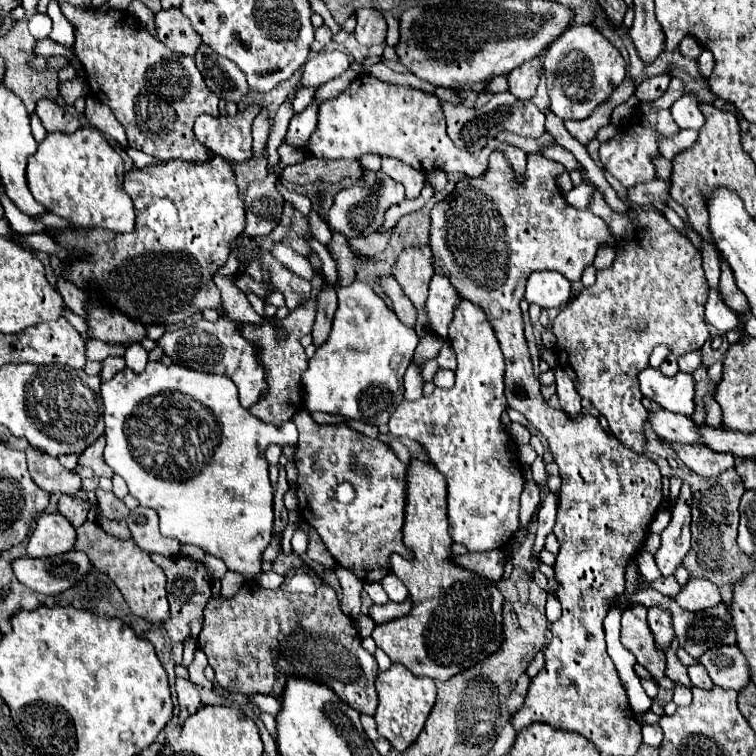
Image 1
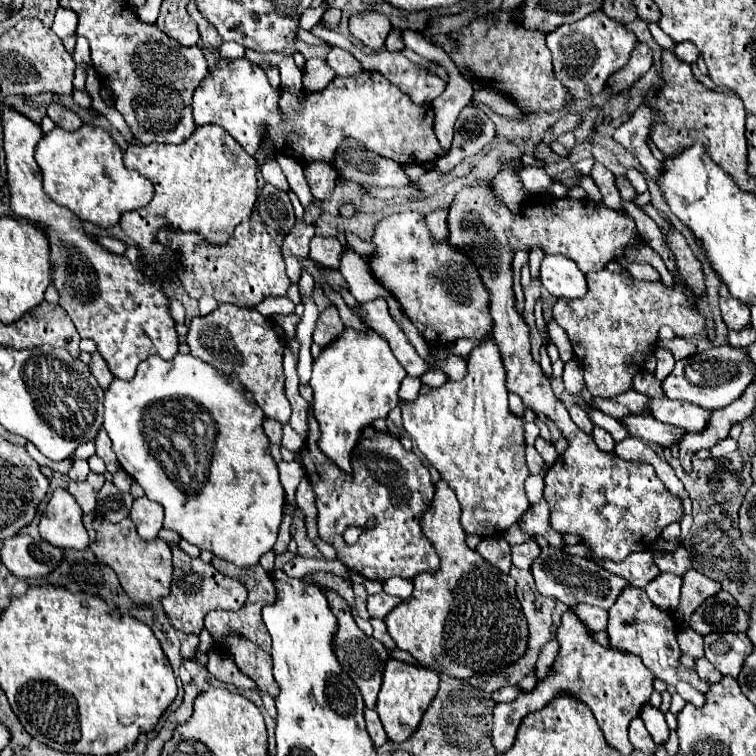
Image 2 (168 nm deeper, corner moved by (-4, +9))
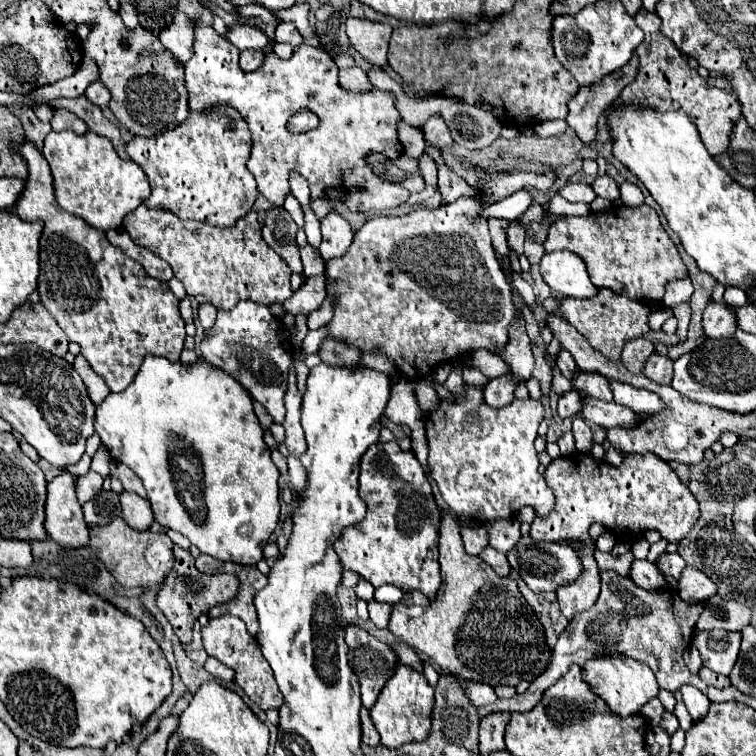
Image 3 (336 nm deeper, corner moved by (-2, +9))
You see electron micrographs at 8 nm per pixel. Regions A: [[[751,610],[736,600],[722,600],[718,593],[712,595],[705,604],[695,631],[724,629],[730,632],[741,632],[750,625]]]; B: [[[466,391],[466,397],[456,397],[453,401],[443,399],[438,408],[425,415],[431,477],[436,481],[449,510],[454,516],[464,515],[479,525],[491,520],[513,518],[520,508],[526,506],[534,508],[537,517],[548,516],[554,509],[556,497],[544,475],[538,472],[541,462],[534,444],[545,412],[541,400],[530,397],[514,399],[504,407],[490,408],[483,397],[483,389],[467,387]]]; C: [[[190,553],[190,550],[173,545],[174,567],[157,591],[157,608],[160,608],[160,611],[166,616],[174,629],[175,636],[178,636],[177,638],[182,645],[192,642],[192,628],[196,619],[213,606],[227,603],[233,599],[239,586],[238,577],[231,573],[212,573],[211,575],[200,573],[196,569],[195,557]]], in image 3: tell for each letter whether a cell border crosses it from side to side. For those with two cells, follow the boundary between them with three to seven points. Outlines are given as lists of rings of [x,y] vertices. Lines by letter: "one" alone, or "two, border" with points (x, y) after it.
A: one
B: one
C: one

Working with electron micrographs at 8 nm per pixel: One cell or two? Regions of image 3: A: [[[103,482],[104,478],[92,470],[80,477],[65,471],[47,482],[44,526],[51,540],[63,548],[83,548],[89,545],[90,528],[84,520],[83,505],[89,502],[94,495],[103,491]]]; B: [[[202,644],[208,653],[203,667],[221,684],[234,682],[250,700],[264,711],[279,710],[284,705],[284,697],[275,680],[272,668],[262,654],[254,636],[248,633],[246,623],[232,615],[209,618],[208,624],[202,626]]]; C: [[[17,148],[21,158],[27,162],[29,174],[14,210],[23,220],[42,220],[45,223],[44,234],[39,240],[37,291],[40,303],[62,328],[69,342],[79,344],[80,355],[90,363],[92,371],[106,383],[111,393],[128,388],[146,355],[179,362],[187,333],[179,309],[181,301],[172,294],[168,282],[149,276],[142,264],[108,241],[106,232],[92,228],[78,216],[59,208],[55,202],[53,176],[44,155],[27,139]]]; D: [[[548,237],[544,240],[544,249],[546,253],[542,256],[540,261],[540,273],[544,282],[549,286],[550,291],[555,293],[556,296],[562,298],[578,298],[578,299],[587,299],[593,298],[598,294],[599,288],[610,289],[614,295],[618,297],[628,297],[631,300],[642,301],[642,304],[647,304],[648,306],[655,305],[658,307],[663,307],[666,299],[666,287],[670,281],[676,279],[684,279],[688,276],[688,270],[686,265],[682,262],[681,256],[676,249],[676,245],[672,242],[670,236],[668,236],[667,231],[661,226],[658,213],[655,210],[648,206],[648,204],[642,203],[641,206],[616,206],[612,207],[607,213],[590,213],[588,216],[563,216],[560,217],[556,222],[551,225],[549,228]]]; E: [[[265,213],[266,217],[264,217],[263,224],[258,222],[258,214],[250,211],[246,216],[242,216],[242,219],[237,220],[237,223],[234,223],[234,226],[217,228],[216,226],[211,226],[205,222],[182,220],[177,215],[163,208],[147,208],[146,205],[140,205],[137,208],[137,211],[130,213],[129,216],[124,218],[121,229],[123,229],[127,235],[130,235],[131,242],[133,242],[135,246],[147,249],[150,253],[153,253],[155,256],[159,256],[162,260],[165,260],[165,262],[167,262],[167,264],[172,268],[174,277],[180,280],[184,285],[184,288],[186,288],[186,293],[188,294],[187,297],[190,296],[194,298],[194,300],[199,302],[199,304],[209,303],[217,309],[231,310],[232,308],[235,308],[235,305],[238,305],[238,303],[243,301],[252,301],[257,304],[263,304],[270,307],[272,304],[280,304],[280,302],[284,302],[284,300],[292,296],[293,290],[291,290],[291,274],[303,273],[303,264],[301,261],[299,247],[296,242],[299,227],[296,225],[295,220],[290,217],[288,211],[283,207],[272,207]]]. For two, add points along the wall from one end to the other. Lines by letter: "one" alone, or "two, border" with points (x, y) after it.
A: two, border (77, 477), (74, 481), (74, 490), (77, 500), (82, 505)
B: two, border (209, 657), (215, 657), (227, 665), (233, 672), (233, 681)
C: one
D: two, border (546, 253), (558, 249), (573, 251), (585, 264), (590, 280), (598, 288)
E: two, border (263, 224), (261, 235), (265, 243), (292, 272)

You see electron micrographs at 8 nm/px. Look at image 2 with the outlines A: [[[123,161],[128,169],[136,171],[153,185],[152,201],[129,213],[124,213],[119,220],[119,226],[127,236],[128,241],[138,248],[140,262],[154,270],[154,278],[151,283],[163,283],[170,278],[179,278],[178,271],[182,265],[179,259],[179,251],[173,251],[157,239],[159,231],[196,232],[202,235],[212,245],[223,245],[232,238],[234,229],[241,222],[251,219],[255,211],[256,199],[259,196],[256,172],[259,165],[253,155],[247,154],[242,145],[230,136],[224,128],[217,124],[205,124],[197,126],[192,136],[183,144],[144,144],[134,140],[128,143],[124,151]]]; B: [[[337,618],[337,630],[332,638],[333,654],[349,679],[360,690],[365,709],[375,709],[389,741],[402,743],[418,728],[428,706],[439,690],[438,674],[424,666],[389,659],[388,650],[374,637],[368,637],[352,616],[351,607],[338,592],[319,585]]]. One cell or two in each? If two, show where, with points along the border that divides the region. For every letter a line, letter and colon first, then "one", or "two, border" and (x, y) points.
A: one
B: two, border (388, 658), (382, 668), (381, 684), (377, 693), (375, 708)

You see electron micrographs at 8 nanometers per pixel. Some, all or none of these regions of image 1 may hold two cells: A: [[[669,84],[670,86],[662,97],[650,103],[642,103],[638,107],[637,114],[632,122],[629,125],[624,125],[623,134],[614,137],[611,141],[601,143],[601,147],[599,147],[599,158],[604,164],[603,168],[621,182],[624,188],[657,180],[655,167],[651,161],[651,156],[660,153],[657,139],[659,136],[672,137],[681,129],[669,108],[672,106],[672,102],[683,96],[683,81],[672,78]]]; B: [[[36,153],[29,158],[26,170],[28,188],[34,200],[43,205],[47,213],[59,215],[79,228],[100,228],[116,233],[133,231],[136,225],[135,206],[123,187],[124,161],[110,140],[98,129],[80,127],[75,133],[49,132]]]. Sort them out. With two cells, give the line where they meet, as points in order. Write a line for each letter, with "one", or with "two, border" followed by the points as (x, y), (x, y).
A: one
B: one

